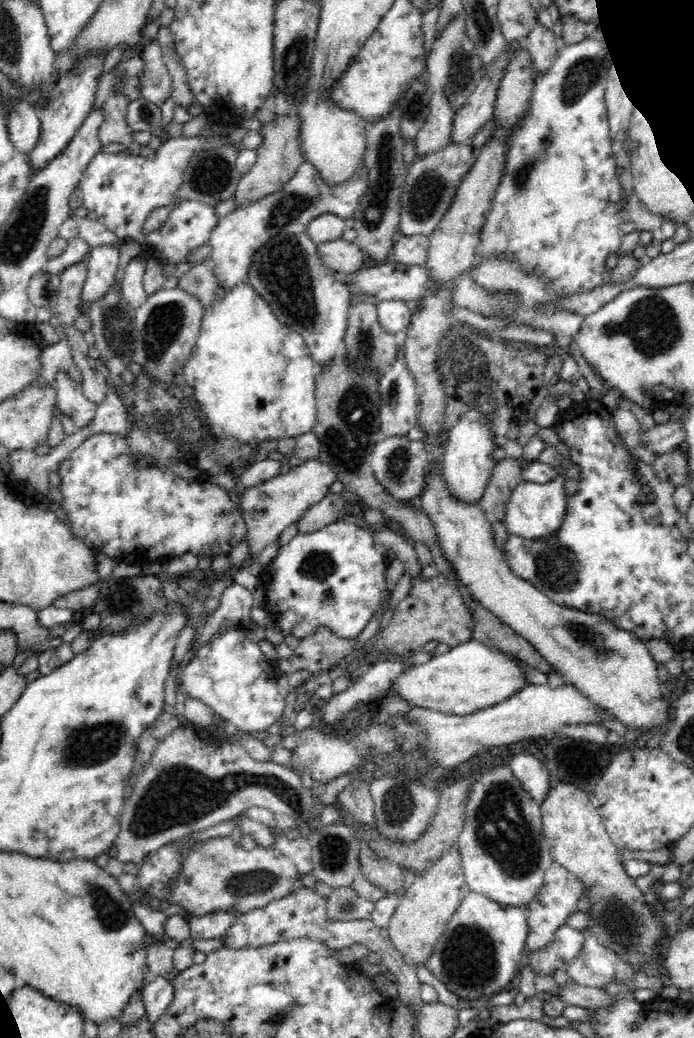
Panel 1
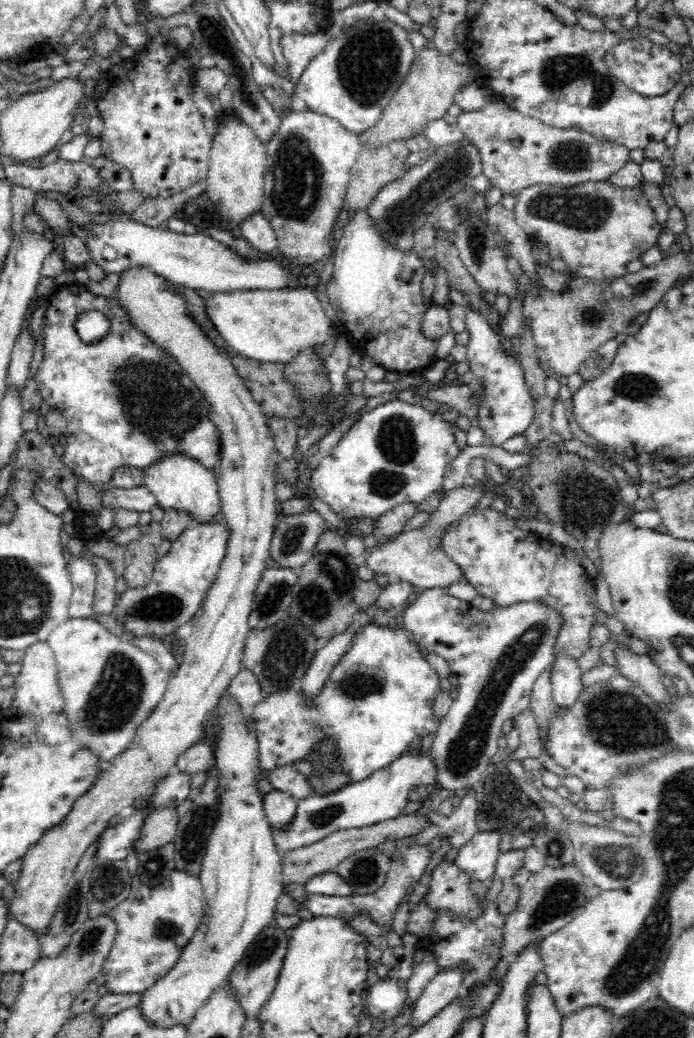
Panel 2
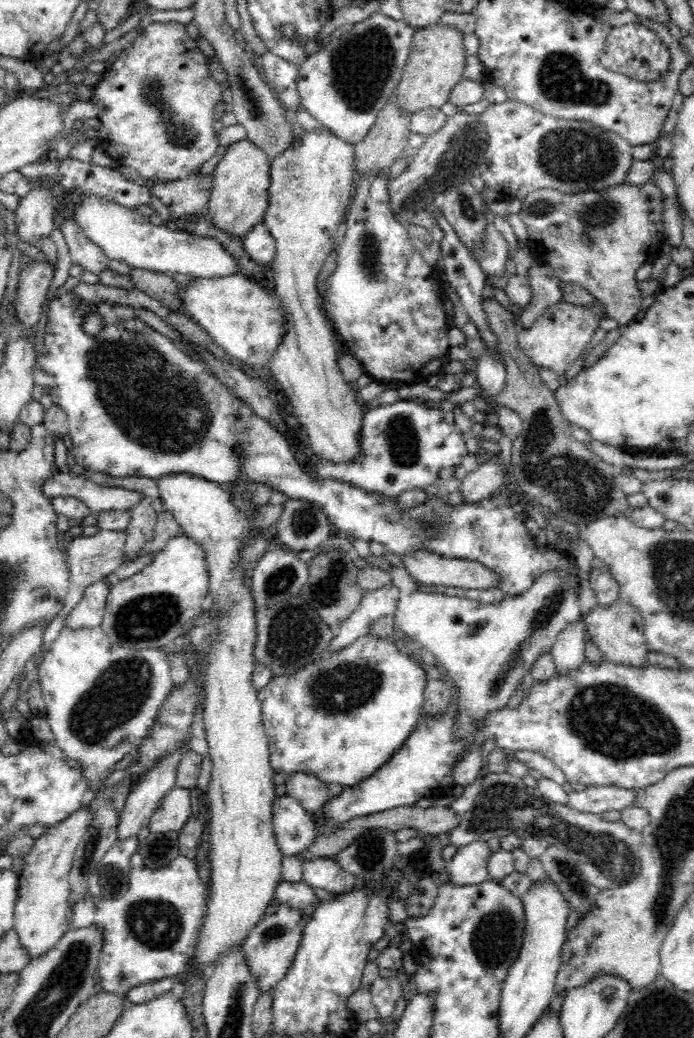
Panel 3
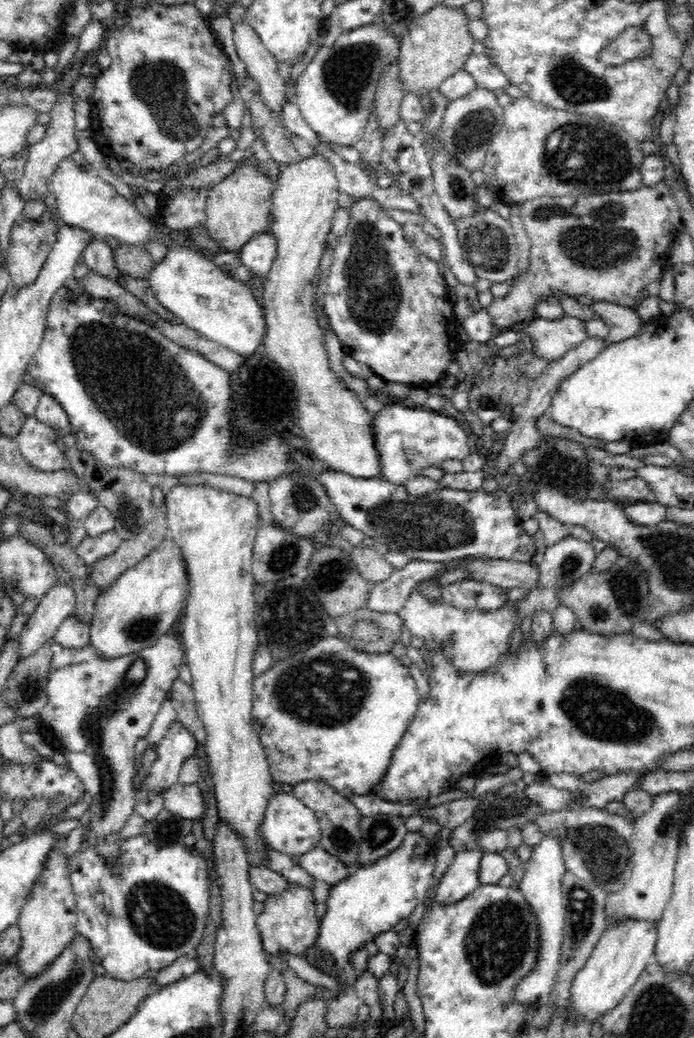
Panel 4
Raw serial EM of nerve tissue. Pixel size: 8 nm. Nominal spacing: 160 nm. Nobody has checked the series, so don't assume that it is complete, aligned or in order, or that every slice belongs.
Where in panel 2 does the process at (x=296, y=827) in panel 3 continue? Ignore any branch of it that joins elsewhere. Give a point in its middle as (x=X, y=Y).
(x=279, y=808)

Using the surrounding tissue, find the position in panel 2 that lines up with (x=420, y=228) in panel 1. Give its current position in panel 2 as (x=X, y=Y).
(x=183, y=770)

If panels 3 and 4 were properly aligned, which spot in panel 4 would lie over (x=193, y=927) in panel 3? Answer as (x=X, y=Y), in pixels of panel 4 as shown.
(x=198, y=924)

